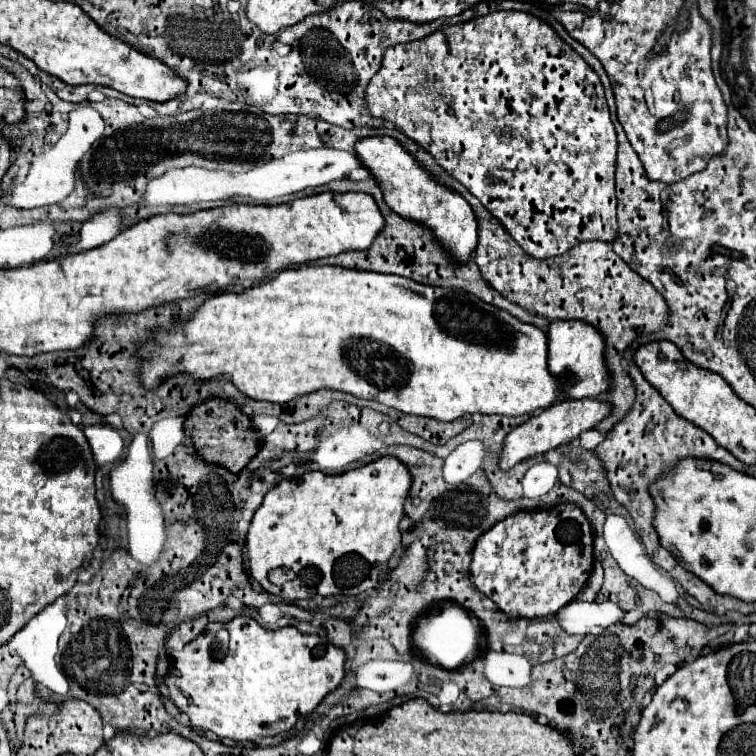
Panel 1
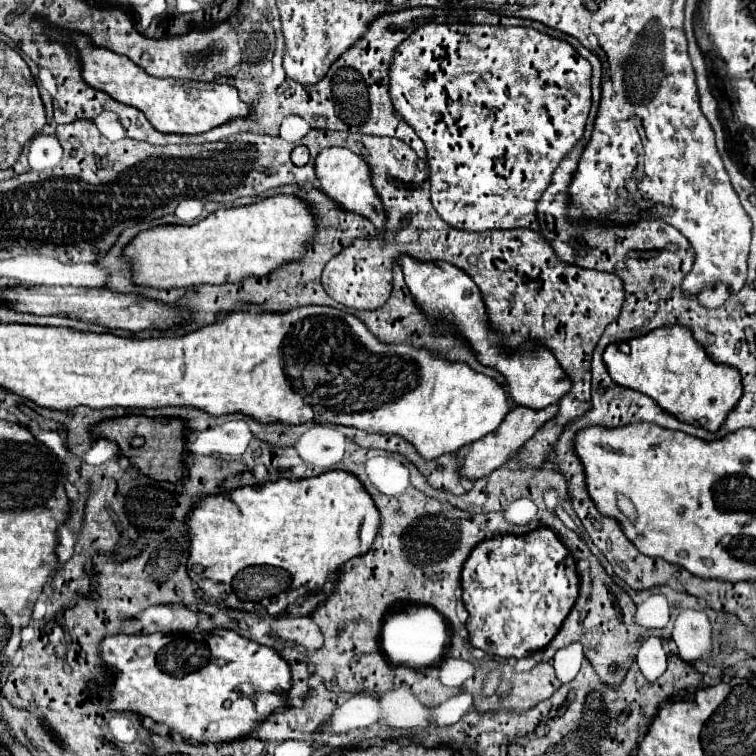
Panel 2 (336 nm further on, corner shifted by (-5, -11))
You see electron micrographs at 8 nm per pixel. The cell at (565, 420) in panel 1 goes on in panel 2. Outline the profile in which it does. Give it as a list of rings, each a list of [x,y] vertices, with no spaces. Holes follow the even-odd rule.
[[[516,405],[514,411],[510,411],[510,415],[502,421],[502,427],[498,427],[498,431],[492,431],[490,435],[486,435],[484,439],[480,439],[478,443],[472,443],[472,449],[466,453],[466,457],[460,463],[460,473],[464,473],[468,479],[476,481],[476,479],[484,479],[490,473],[494,473],[496,469],[500,469],[508,459],[512,459],[528,439],[534,437],[534,433],[550,419],[554,419],[554,415],[558,413],[558,405],[550,405],[544,409],[528,409],[522,405]]]

